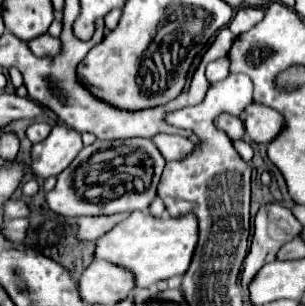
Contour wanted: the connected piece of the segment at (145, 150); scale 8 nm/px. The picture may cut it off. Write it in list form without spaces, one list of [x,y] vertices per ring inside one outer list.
[[[130,138],[130,140],[96,140],[90,146],[84,146],[80,154],[72,160],[72,164],[58,174],[56,186],[46,194],[46,206],[54,214],[66,216],[66,218],[78,218],[78,216],[110,216],[110,214],[130,214],[134,210],[148,212],[148,206],[156,198],[156,186],[160,180],[160,174],[164,170],[166,160],[154,148],[152,140],[148,138]]]

